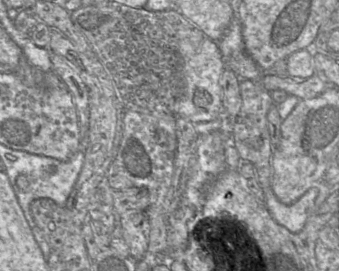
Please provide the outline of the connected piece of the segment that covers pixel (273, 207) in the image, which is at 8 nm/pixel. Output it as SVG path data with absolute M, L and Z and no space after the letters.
M314 185L293 204L283 204L275 196L271 186L263 190L264 204L273 219L292 233L303 229L307 218L315 211L315 200L319 195L319 187Z

